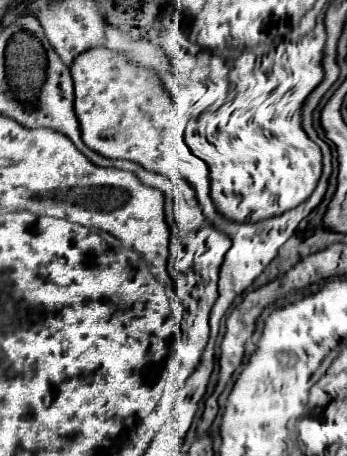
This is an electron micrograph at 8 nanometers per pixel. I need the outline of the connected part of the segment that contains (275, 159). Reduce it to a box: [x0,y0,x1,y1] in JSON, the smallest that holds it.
[186,22,326,222]

